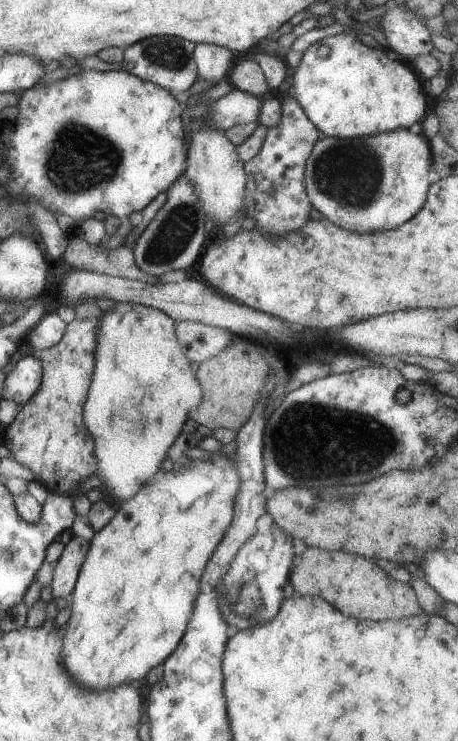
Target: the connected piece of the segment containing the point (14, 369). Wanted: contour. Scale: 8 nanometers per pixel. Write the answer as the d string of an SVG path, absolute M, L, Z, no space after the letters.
M17 356L8 368L8 374L4 381L3 397L16 401L20 406L28 403L32 395L38 390L42 380L42 361L36 356Z

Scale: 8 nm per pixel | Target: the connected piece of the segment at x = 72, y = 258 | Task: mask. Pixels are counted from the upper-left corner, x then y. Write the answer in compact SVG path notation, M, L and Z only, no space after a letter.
M77 235L70 236L66 250L60 258L72 269L138 279L147 283L158 282L156 277L150 277L137 267L132 246L123 244L114 249L103 249L101 246L102 244L89 243Z

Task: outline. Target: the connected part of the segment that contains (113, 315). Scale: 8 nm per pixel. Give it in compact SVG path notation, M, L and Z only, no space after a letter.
M117 302L98 320L95 367L83 406L83 419L96 442L98 474L106 480L112 498L120 502L132 498L132 494L160 470L160 462L182 432L189 412L200 406L203 390L191 360L178 342L177 321L171 316L152 307Z

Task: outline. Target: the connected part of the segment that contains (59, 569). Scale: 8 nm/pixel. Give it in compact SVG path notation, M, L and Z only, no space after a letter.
M73 536L65 544L60 558L55 562L53 581L51 582L54 598L63 597L67 600L72 596L77 578L86 558L89 542L83 537Z

